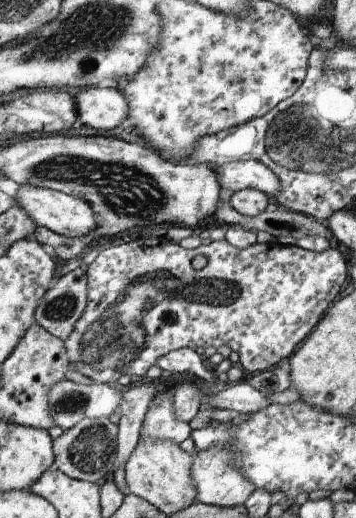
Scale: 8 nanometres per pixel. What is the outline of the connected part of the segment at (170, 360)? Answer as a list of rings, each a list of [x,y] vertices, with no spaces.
[[[192,348],[171,350],[168,354],[160,356],[156,360],[156,366],[170,374],[192,374],[206,382],[215,382],[216,373],[209,371],[202,365],[203,357],[198,355]]]

